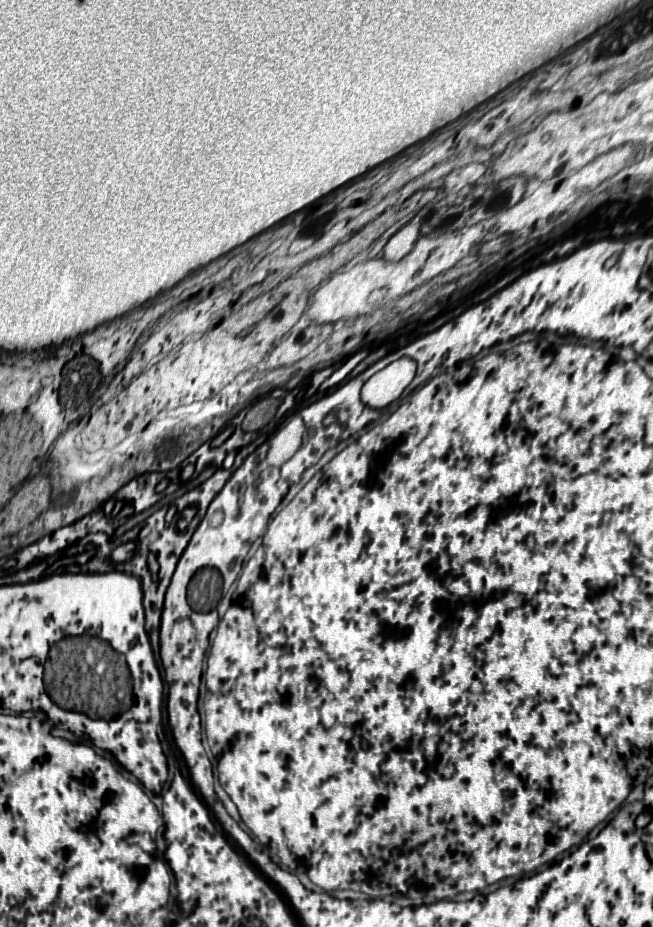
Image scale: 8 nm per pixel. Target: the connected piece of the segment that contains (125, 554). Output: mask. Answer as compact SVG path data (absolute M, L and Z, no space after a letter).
M130 541L117 546L111 553L110 560L113 563L123 563L133 557L137 546L134 541Z

